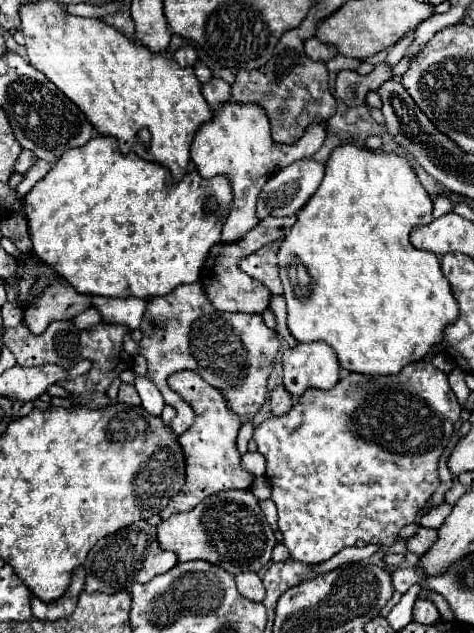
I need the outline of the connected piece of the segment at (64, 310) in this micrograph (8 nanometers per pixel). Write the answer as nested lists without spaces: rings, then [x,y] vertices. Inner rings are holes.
[[[53,283],[53,287],[49,287],[49,291],[45,291],[45,295],[41,295],[35,305],[25,309],[23,319],[29,323],[33,333],[41,333],[53,319],[73,319],[89,307],[91,295],[77,293],[71,285],[65,283]]]

